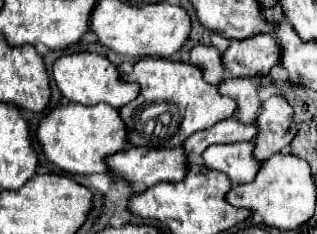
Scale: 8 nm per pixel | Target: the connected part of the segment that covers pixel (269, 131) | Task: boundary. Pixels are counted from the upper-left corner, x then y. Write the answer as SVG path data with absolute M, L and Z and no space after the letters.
M273 95L263 103L255 125L259 127L255 137L255 157L259 161L267 161L271 155L279 153L297 135L293 107L281 95Z

